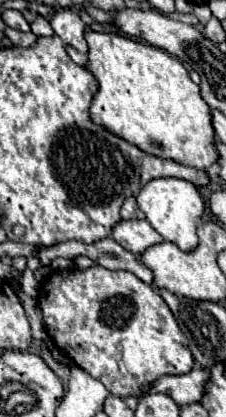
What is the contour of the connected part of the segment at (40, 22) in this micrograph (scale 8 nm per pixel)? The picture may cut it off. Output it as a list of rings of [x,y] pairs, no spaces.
[[[38,16],[32,24],[32,32],[37,37],[47,37],[54,35],[54,30],[52,30],[52,26],[50,26],[50,22],[44,18],[44,16]]]

